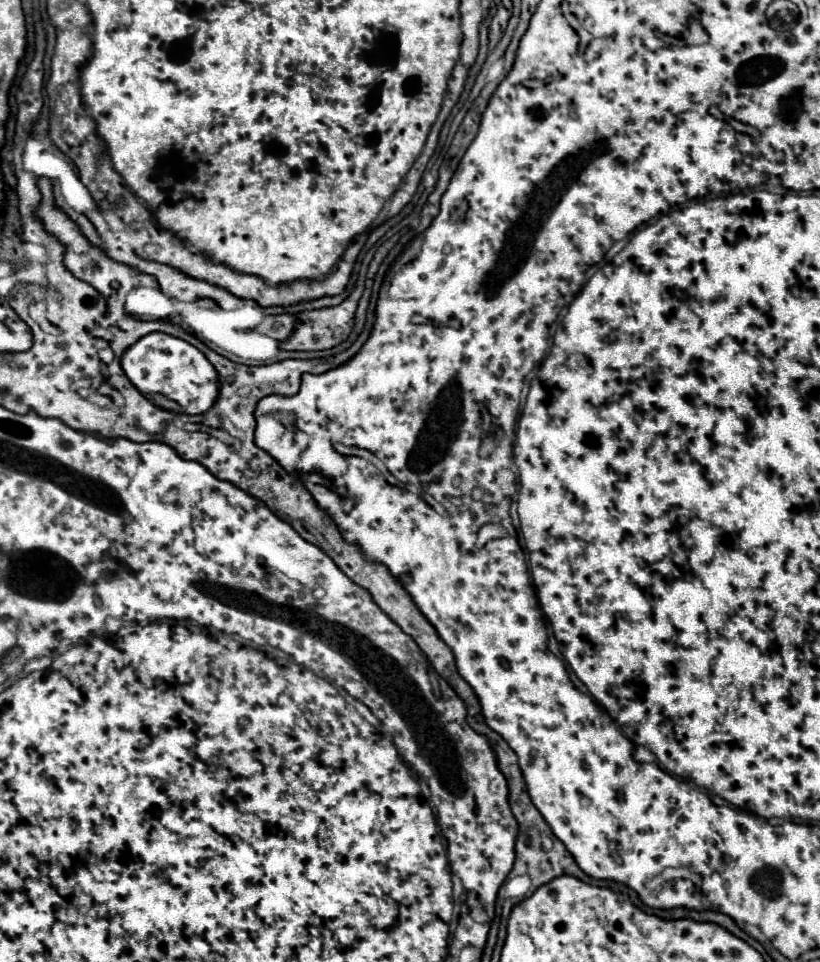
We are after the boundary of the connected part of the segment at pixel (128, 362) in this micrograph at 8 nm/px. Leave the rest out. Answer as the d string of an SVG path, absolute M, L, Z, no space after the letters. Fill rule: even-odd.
M153 332L139 338L123 352L121 368L149 402L175 414L203 414L219 396L219 374L213 364L195 346L171 334ZM159 398L169 402L163 404Z

